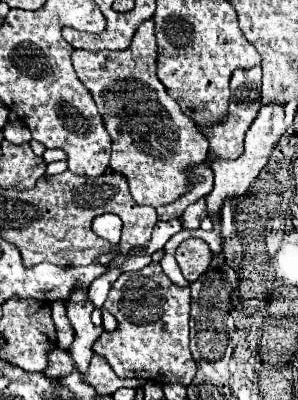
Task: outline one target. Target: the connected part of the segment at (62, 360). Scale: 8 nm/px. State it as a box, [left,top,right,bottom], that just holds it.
[42,349,74,377]

